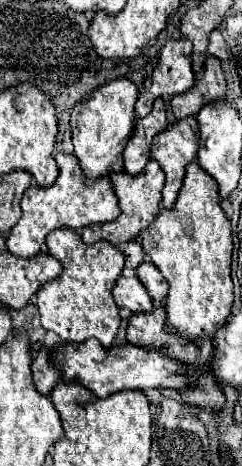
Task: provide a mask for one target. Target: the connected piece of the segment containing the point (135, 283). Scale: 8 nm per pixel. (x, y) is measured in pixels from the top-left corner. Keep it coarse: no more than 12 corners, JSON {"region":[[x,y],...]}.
{"region":[[121,276],[113,288],[119,308],[133,314],[153,310],[137,276]]}

